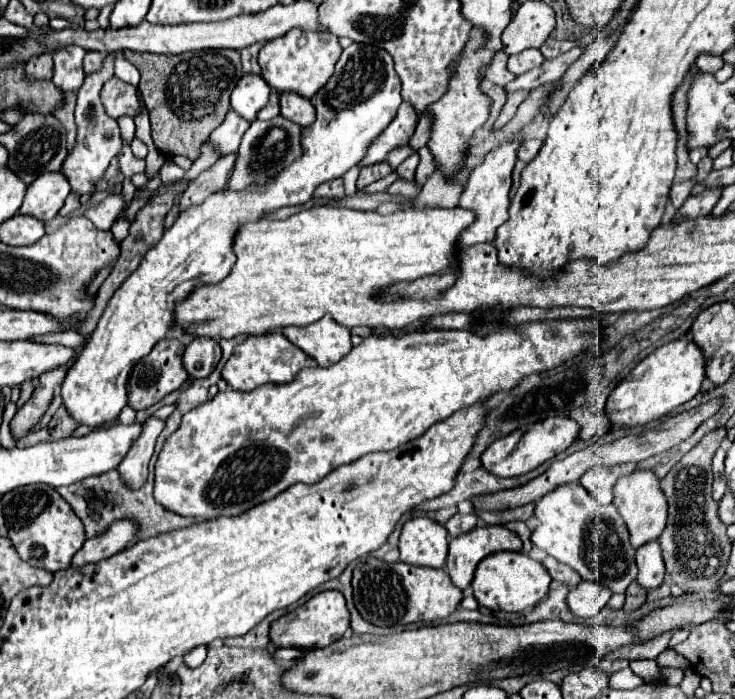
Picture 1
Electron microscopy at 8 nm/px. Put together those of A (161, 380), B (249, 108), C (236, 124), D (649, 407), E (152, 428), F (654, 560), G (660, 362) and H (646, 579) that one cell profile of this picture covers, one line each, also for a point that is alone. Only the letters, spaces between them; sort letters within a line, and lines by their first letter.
A
B
C
D G
E
F H

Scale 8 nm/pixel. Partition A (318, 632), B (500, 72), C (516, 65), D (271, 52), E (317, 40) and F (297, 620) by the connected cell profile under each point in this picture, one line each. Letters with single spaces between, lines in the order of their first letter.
A F
B
C
D E

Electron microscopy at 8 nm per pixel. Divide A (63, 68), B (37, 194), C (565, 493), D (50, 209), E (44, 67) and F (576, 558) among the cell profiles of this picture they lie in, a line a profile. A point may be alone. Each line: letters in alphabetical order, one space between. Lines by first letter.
A
B D
C F
E

